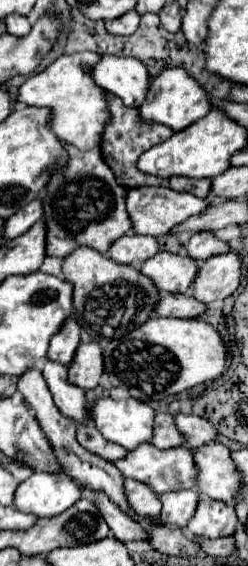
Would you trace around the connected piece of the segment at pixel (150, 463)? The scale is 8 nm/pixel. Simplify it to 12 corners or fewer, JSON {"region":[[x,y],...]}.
{"region":[[141,444],[115,466],[157,494],[193,488],[187,444]]}

